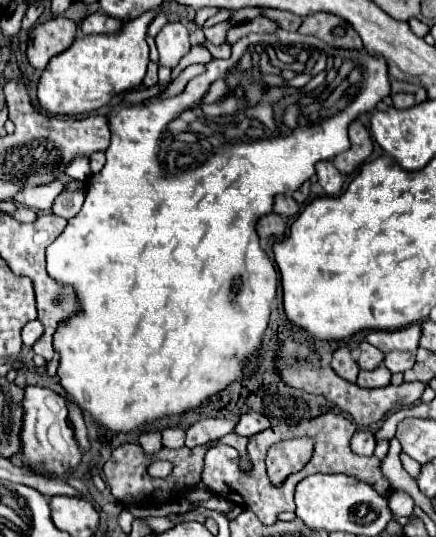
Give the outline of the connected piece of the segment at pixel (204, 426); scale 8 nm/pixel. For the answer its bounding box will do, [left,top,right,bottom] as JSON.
[186,418,236,448]

